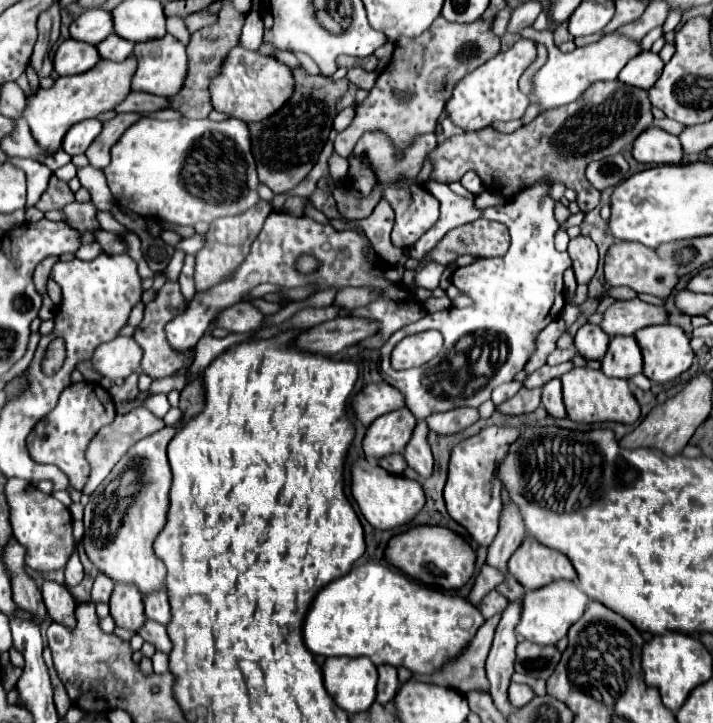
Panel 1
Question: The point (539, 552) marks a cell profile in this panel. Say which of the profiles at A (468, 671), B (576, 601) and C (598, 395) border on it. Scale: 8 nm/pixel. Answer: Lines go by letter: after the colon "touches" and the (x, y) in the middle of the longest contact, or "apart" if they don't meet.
A: apart
B: touches (550, 583)
C: apart

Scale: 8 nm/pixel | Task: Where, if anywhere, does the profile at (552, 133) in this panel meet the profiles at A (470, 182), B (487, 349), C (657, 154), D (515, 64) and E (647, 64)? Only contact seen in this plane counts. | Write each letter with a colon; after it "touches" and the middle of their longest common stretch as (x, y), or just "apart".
A: touches (477, 175)
B: touches (533, 183)
C: touches (638, 135)
D: touches (477, 130)
E: touches (632, 85)

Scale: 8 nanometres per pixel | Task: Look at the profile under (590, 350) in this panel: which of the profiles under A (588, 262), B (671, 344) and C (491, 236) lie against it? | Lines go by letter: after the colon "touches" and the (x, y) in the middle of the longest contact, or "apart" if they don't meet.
A: apart
B: apart
C: apart

